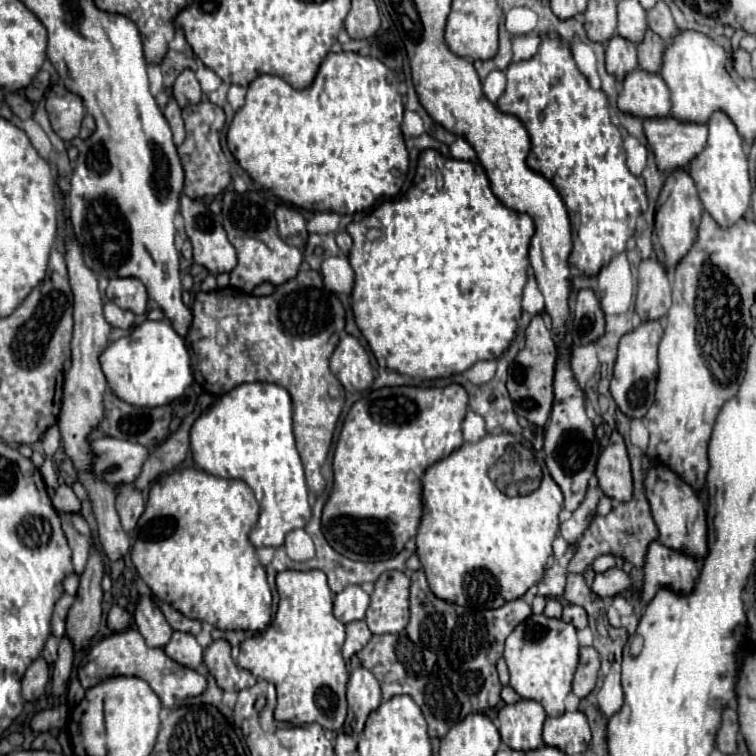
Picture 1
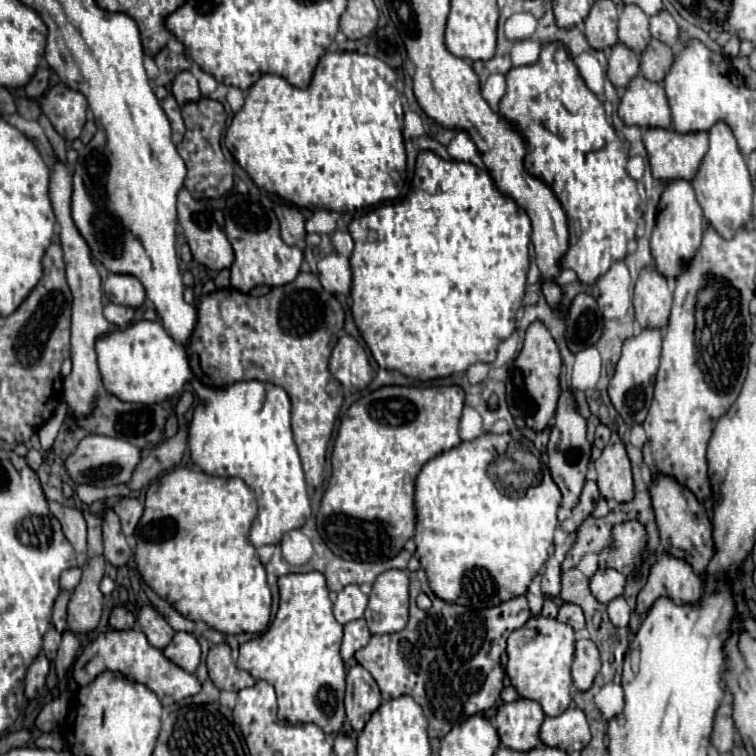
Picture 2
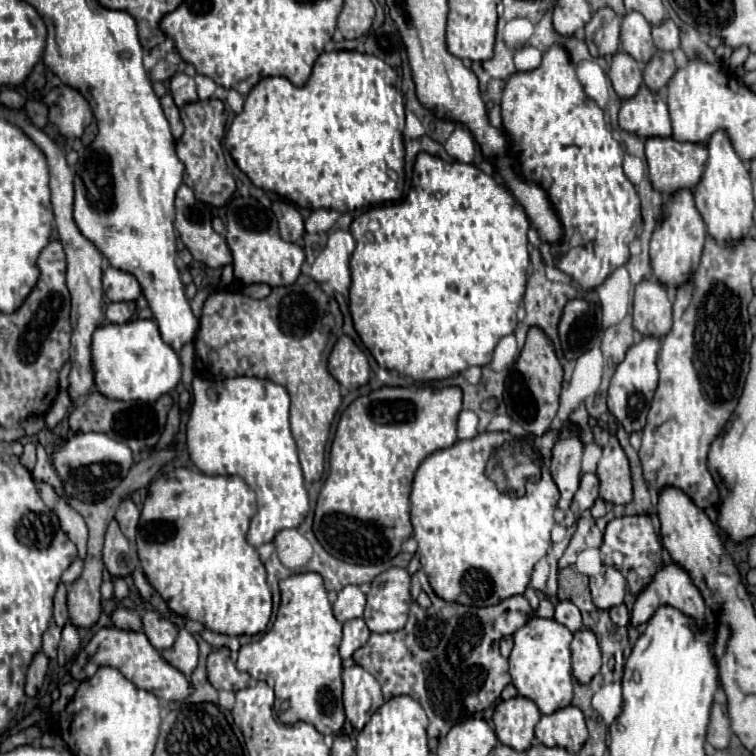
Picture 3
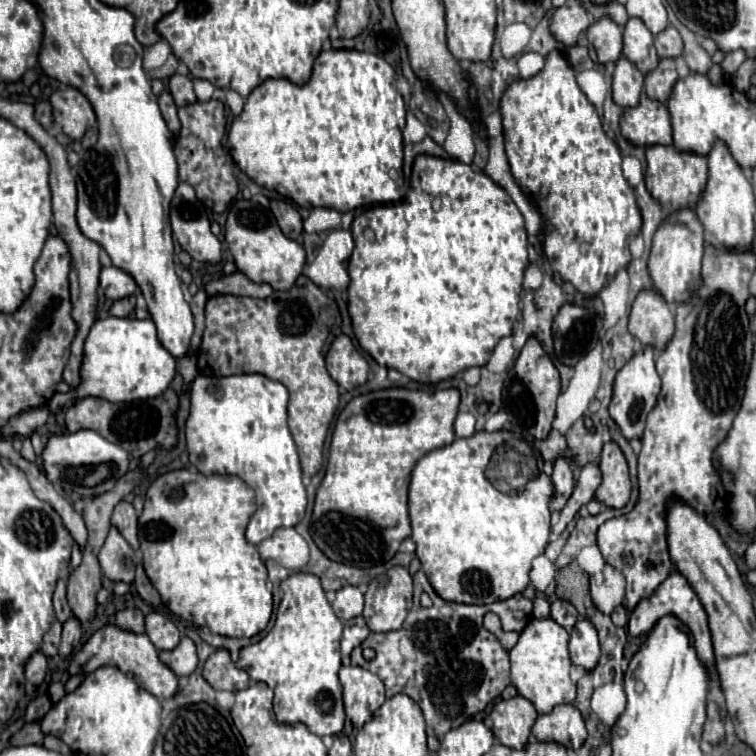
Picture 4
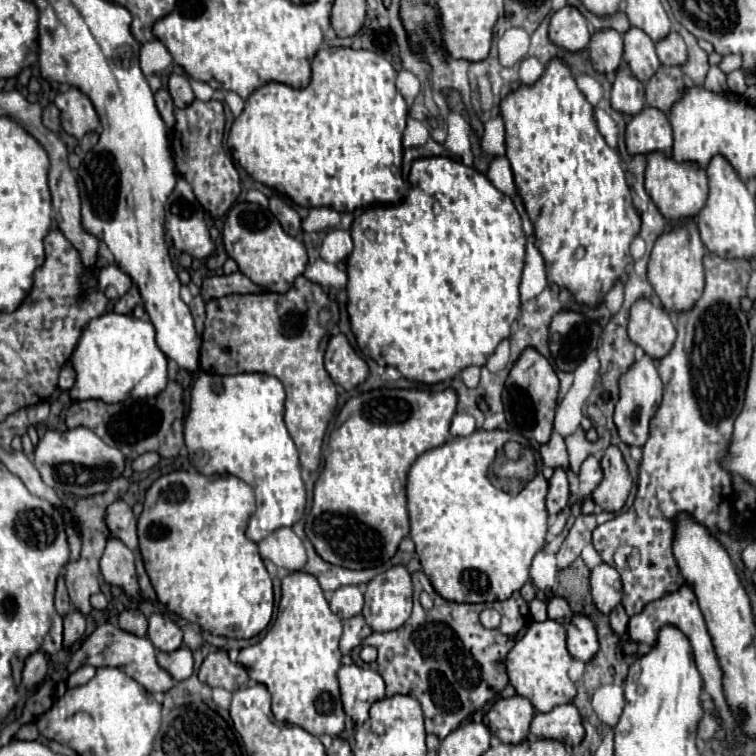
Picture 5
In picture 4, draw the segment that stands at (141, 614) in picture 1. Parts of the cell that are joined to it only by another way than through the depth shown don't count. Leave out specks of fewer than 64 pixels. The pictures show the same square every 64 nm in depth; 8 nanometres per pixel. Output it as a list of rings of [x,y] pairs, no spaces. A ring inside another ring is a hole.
[[[158,612],[146,616],[146,634],[158,650],[174,650],[180,642],[180,630],[176,624]]]

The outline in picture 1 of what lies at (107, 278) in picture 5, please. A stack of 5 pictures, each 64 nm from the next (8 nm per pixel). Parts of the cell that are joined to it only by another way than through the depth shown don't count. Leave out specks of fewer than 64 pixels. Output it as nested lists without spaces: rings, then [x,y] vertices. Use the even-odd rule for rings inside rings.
[[[112,278],[108,282],[106,296],[124,310],[132,310],[134,314],[146,312],[148,296],[144,284],[138,278]]]

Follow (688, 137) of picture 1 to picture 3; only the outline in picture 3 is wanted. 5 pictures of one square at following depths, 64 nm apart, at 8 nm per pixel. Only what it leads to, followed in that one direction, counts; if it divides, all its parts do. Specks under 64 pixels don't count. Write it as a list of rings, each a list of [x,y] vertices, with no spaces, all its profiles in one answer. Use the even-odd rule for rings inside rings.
[[[648,138],[646,140],[646,160],[648,160],[648,180],[654,190],[664,196],[674,196],[680,190],[694,190],[702,180],[708,150],[700,144],[682,144],[674,138]]]

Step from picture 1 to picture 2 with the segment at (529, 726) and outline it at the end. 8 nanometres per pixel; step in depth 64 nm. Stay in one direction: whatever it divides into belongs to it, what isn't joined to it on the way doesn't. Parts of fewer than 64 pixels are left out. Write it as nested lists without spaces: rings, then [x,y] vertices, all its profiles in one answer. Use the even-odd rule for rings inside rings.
[[[518,698],[504,702],[496,714],[496,730],[500,742],[512,750],[528,752],[538,746],[538,730],[544,720],[544,712],[538,702]]]

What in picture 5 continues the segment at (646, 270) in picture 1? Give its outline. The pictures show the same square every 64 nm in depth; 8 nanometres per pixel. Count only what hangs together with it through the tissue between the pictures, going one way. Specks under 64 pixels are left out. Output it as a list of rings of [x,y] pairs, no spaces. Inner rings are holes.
[[[638,300],[630,308],[628,338],[636,342],[652,360],[664,358],[676,342],[676,328],[670,320],[670,314],[662,310],[654,300]]]

